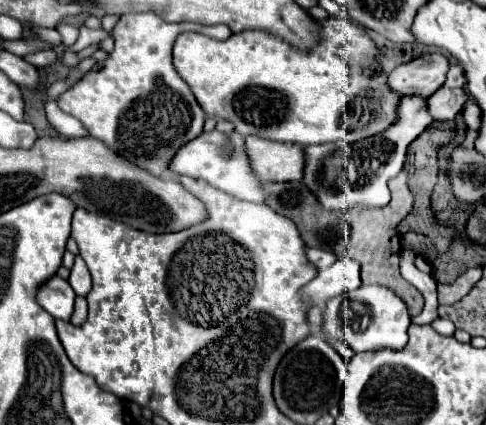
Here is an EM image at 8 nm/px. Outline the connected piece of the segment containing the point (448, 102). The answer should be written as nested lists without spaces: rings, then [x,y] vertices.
[[[441,87],[439,91],[435,91],[431,97],[427,97],[427,107],[431,111],[433,121],[451,121],[455,119],[461,109],[463,103],[467,101],[467,91],[465,89],[447,89]]]

